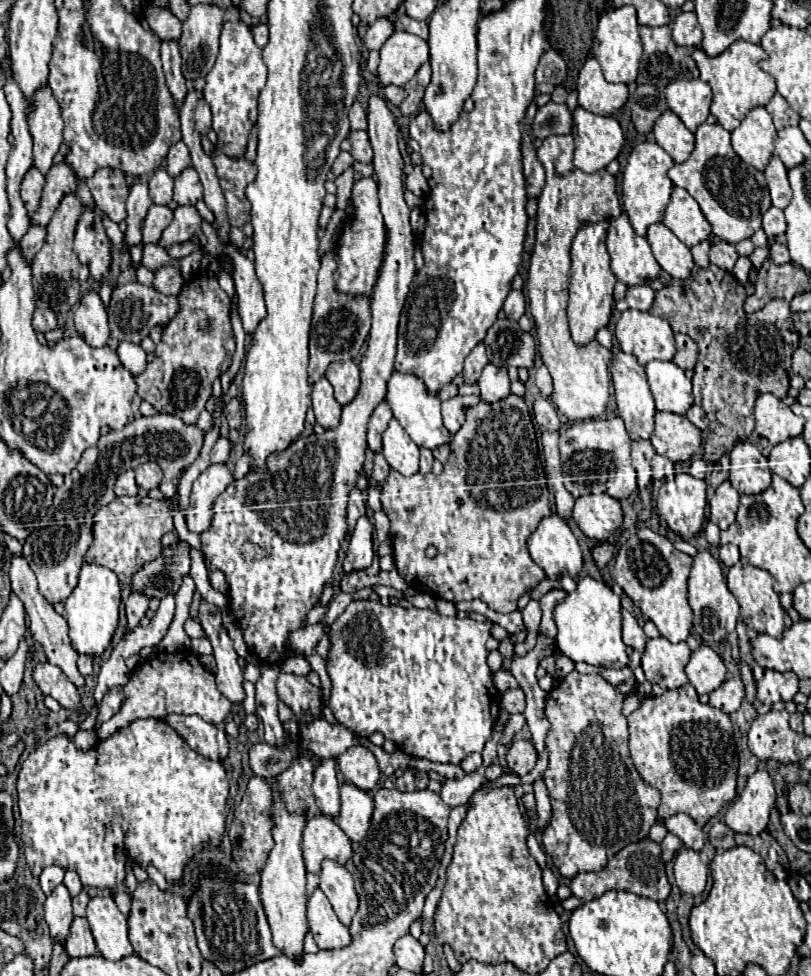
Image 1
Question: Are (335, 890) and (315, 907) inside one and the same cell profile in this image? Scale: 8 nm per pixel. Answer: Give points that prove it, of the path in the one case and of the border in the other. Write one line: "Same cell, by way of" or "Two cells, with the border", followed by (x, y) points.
Two cells, with the border (319, 887), (328, 897), (340, 922), (345, 927), (349, 927)

